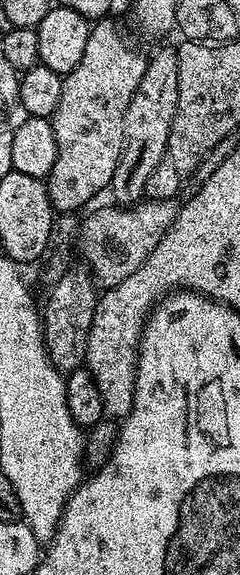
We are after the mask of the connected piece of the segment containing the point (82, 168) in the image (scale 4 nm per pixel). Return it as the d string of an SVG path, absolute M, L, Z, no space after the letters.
M102 18L89 29L87 50L75 70L64 73L63 94L51 123L57 157L47 177L49 200L58 213L73 212L108 189L123 146L123 120L131 98L143 78L146 57L132 52L117 33L112 19Z

